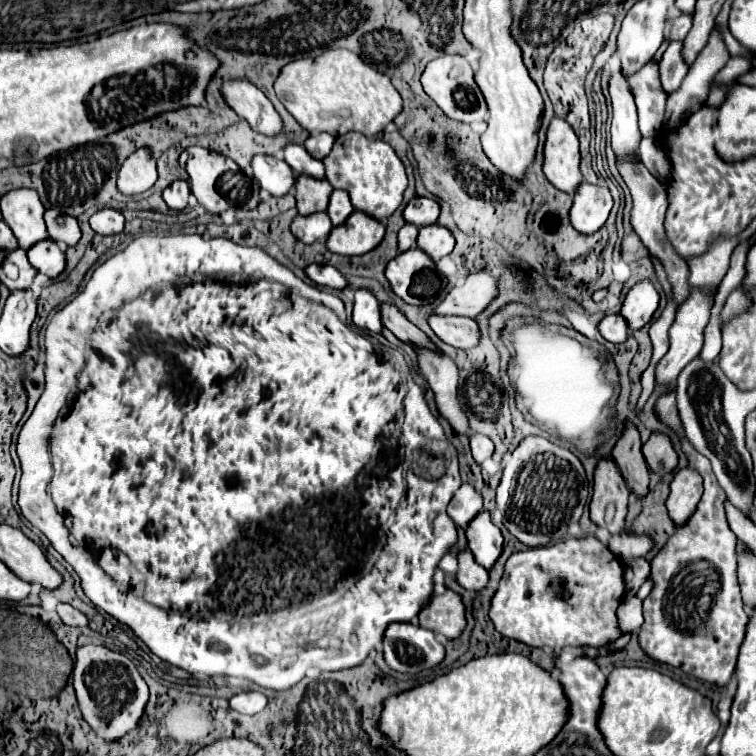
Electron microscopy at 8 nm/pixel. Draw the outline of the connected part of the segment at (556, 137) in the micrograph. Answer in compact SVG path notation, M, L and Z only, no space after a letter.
M554 117L544 145L544 175L548 181L568 195L576 193L576 187L584 181L580 173L580 153L578 153L578 137L572 127Z

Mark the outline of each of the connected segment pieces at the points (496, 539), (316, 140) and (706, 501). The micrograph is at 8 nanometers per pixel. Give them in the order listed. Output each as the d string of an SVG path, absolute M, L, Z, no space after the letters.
M482 511L466 529L468 537L468 549L472 551L476 563L480 563L484 569L492 569L496 559L502 553L504 537L500 529L490 521L490 513Z
M318 133L318 135L312 135L306 139L304 147L312 153L312 157L316 159L324 159L324 155L328 155L332 151L332 143L334 143L334 137L328 135L328 133Z
M670 385L654 407L658 419L670 427L682 445L682 453L692 459L692 467L704 479L704 495L690 521L678 529L660 553L652 559L654 589L644 599L644 623L638 639L640 647L656 661L682 669L704 681L726 685L736 667L738 649L746 635L748 615L742 605L740 585L736 579L736 535L728 527L724 501L726 495L718 485L714 471L704 455L694 451L684 435L680 415L676 411L676 387Z

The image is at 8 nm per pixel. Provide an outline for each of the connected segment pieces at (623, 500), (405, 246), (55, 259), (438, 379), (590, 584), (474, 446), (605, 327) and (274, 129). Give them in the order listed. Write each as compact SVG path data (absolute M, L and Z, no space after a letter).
M602 459L594 471L594 493L590 501L590 519L612 535L624 531L628 507L628 487L614 461Z
M406 223L400 233L398 233L398 247L400 251L408 251L412 247L416 247L416 237L418 237L418 227L412 223Z
M52 239L40 241L34 247L30 247L28 261L34 269L38 269L38 273L48 275L50 279L56 279L66 269L66 257L58 249L56 241L52 241Z
M424 349L416 353L418 353L420 371L436 395L436 407L440 415L454 427L458 435L470 435L470 423L460 403L458 367L444 353L434 353Z
M594 535L582 539L566 539L548 547L532 547L514 553L504 567L500 587L492 599L490 619L498 633L508 639L516 639L530 647L550 647L562 651L564 647L604 647L624 635L618 625L616 609L622 603L624 567L620 559Z
M476 433L469 436L468 439L470 449L472 449L472 457L476 459L476 463L482 463L494 455L494 443L488 437Z
M606 315L598 325L600 335L610 343L622 343L628 339L628 325L622 315Z
M232 81L224 83L222 95L226 103L248 121L252 131L262 133L266 137L276 137L282 133L282 119L276 113L270 99L248 81Z

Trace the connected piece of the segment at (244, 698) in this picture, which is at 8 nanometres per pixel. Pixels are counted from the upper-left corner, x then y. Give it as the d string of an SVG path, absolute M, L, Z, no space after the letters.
M246 691L246 693L238 693L230 699L230 707L238 713L244 713L244 715L256 715L260 713L264 707L266 707L268 699L264 693L258 693L258 691Z

